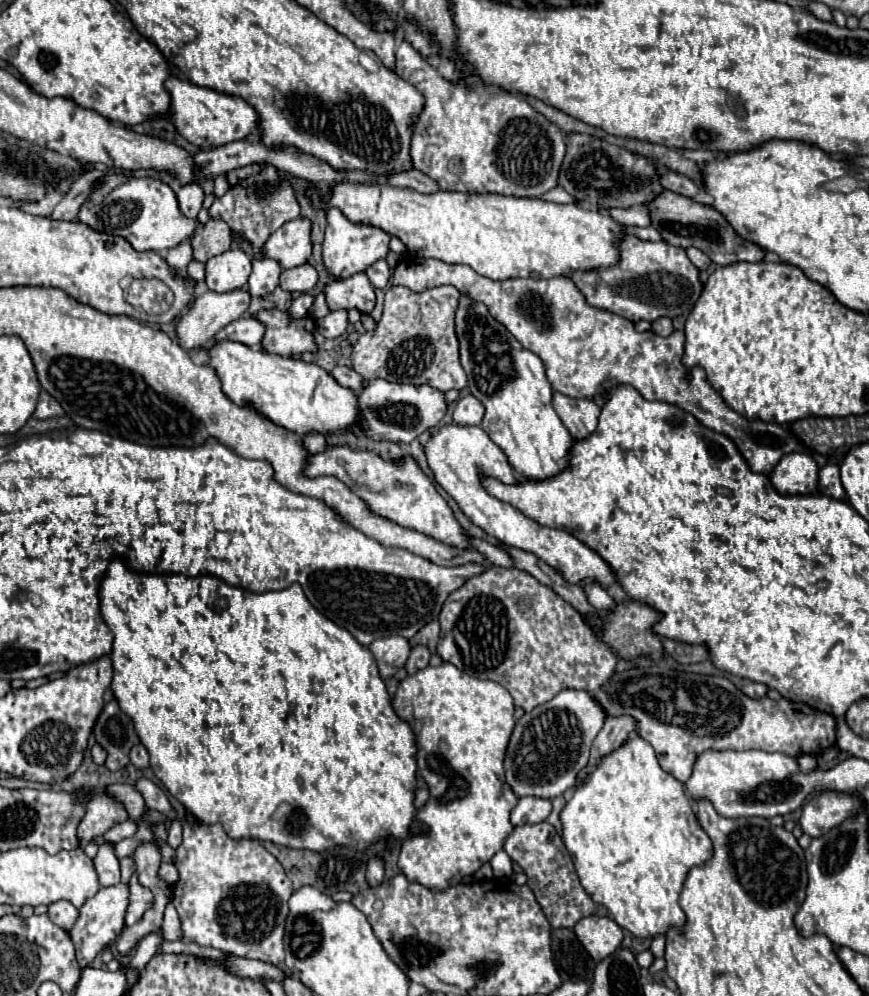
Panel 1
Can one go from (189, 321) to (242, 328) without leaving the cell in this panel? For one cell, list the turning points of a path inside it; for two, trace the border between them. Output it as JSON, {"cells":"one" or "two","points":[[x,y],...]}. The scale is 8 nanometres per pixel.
{"cells":"two","points":[[202,351],[205,343],[213,339],[221,329],[227,327],[229,323],[248,315]]}

